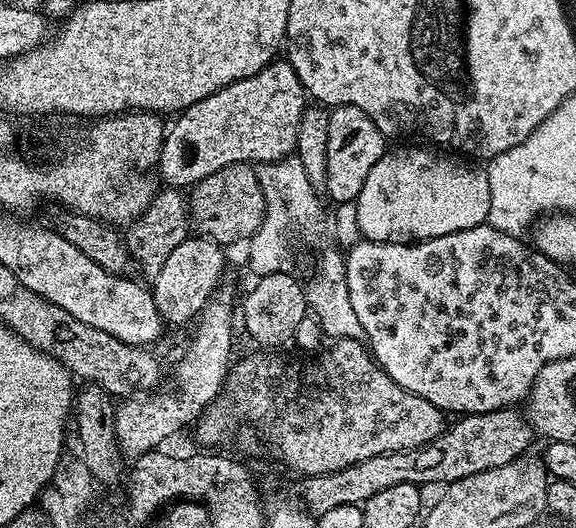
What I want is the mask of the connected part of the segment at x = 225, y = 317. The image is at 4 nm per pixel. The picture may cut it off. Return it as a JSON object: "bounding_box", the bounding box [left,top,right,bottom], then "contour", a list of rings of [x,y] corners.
{"bounding_box":[114,286,234,457],"contour":[[[219,286],[196,320],[198,328],[190,339],[190,348],[183,353],[174,371],[174,391],[158,389],[153,393],[135,393],[117,404],[114,428],[123,456],[137,457],[161,448],[165,439],[172,438],[189,423],[197,424],[207,408],[221,396],[228,378],[230,345],[234,341],[234,307],[230,304],[234,291],[226,286]]]}

